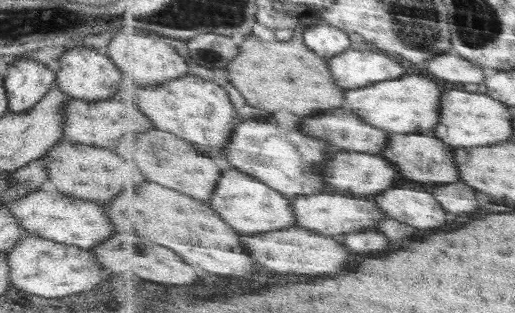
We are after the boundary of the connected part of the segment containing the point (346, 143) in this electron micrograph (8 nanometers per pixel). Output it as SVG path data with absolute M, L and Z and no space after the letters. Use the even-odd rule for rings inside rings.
M350 107L338 108L316 116L302 117L300 122L305 133L314 137L325 139L339 150L356 151L370 154L381 154L389 147L392 133L385 129L378 129L372 125L360 113L354 113Z

